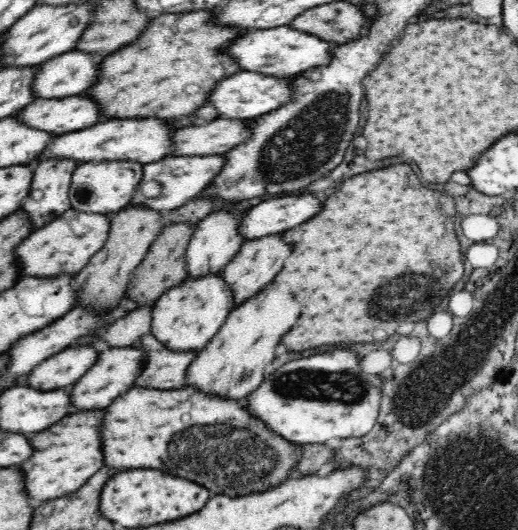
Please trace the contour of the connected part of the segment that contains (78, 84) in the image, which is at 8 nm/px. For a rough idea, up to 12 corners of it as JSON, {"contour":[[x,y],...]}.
{"contour":[[72,50],[38,67],[33,97],[82,94],[96,81],[94,55]]}

